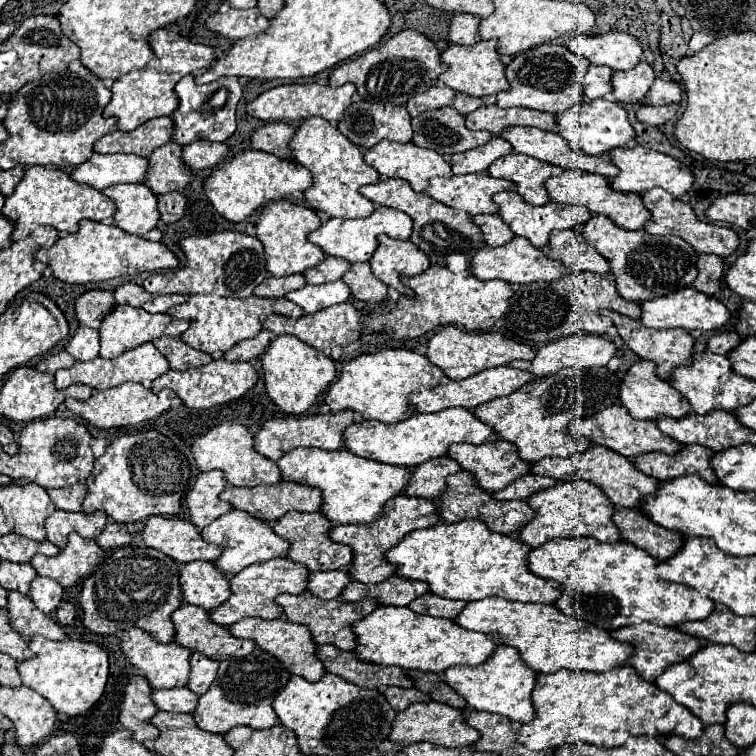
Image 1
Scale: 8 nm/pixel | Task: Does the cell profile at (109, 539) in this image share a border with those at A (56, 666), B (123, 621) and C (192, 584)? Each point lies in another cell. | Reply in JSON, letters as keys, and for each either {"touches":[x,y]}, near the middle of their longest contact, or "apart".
{"A":"apart","B":{"touches":[121,546]},"C":"apart"}

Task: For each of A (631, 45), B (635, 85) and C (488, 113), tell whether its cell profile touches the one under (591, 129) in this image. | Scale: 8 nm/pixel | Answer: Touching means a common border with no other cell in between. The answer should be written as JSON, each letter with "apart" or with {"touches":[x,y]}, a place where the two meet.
{"A":"apart","B":{"touches":[616,101]},"C":{"touches":[556,122]}}

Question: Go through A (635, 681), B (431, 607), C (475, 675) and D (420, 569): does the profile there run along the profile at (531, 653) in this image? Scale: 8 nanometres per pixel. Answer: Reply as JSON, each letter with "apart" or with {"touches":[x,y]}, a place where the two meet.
{"A":{"touches":[582,670]},"B":{"touches":[461,610]},"C":{"touches":[521,658]},"D":{"touches":[511,600]}}

